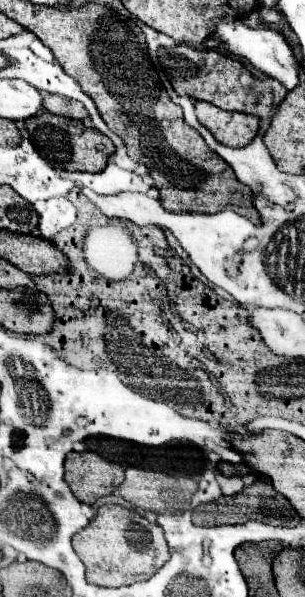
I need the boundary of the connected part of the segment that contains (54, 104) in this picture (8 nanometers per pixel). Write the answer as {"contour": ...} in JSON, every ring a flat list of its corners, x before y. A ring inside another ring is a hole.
{"contour":[[46,95,44,97,44,107,46,107,46,111,50,111,54,115,68,117,68,119,78,119,78,121,88,119,88,111,84,109,82,103,60,97,60,95]]}

